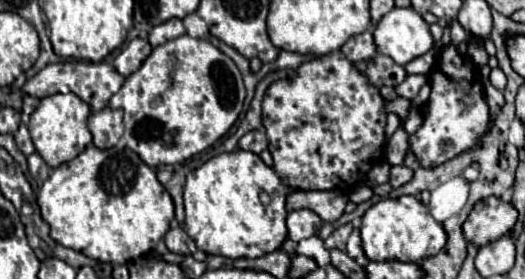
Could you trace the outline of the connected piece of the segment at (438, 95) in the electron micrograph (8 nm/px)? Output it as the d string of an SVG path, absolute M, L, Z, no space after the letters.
M448 45L442 49L434 67L428 73L430 97L424 111L424 121L416 133L408 137L410 151L416 155L420 167L438 167L470 149L484 135L490 121L488 103L484 97L484 87L480 81L478 65L458 51L458 45Z

